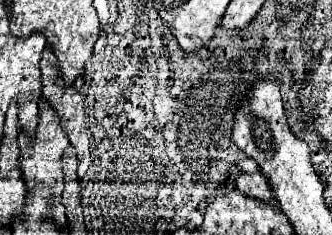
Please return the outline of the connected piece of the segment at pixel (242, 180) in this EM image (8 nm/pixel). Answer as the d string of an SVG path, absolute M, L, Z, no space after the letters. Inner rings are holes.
M242 173L236 179L236 189L258 201L270 203L274 199L274 191L270 189L264 175L260 175L260 173Z

